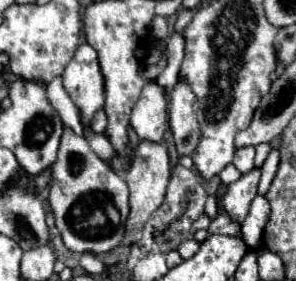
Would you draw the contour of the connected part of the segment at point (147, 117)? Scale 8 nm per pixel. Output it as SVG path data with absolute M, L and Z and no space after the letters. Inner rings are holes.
M150 79L140 93L130 117L130 125L136 129L140 139L162 141L166 127L166 95L164 89Z

